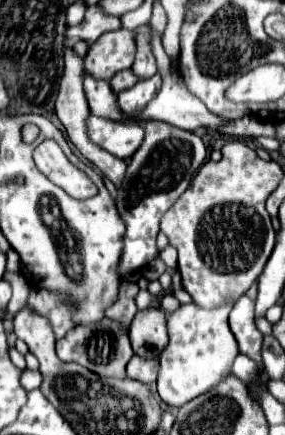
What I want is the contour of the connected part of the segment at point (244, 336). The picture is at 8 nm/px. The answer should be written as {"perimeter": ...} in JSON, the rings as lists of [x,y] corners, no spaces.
{"perimeter":[[[239,299],[229,315],[229,325],[231,331],[239,343],[239,351],[249,355],[251,359],[257,361],[257,365],[261,367],[261,341],[263,335],[257,331],[255,321],[253,321],[253,301],[251,299]]]}

